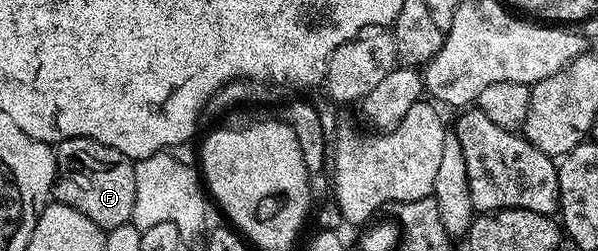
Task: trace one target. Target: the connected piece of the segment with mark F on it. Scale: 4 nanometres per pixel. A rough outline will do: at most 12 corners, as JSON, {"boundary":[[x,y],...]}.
{"boundary":[[97,142],[97,172],[69,174],[67,146],[54,145],[54,203],[73,206],[104,230],[129,224],[135,164]]}

